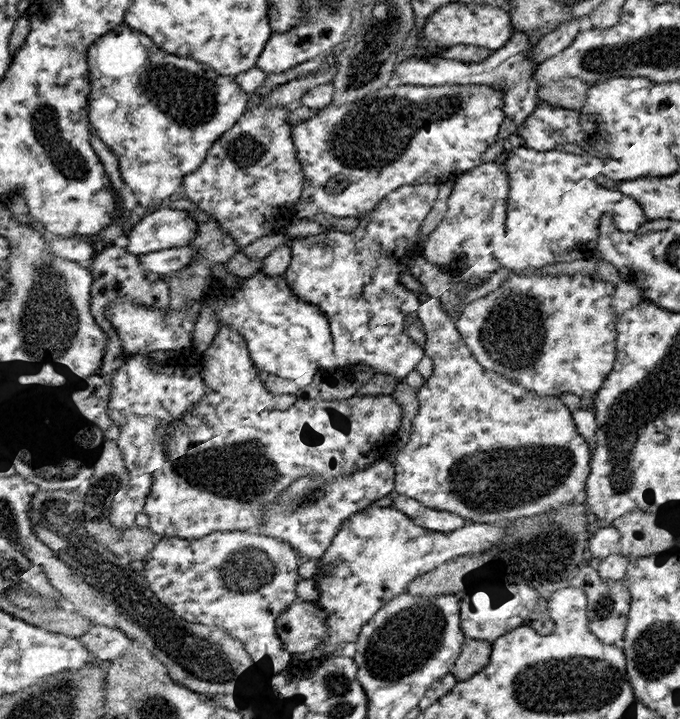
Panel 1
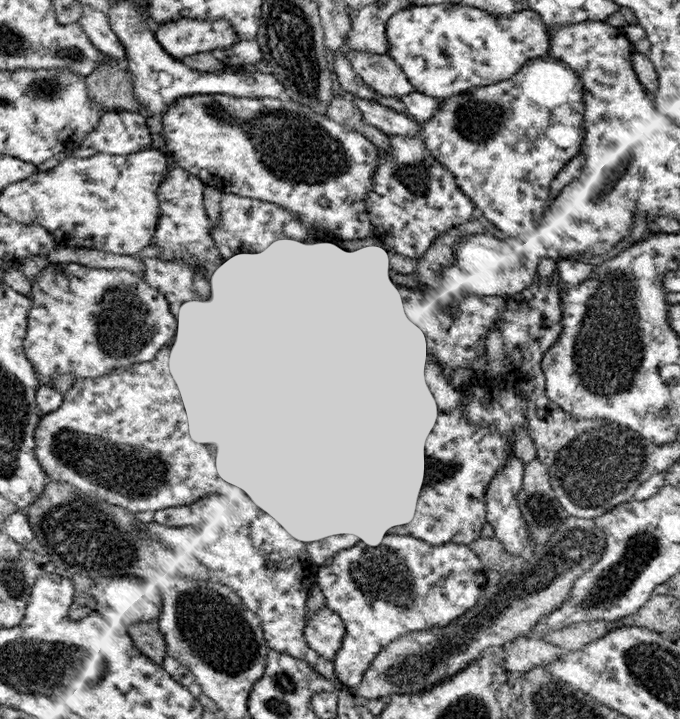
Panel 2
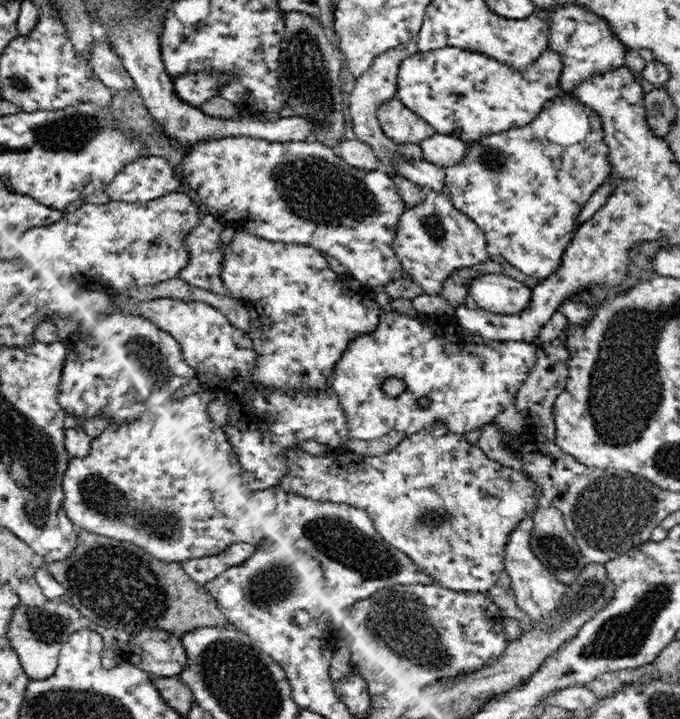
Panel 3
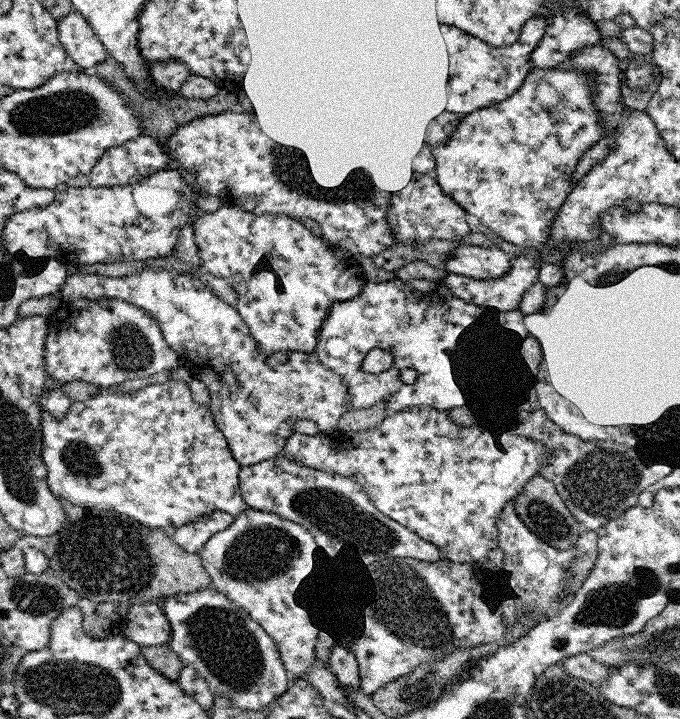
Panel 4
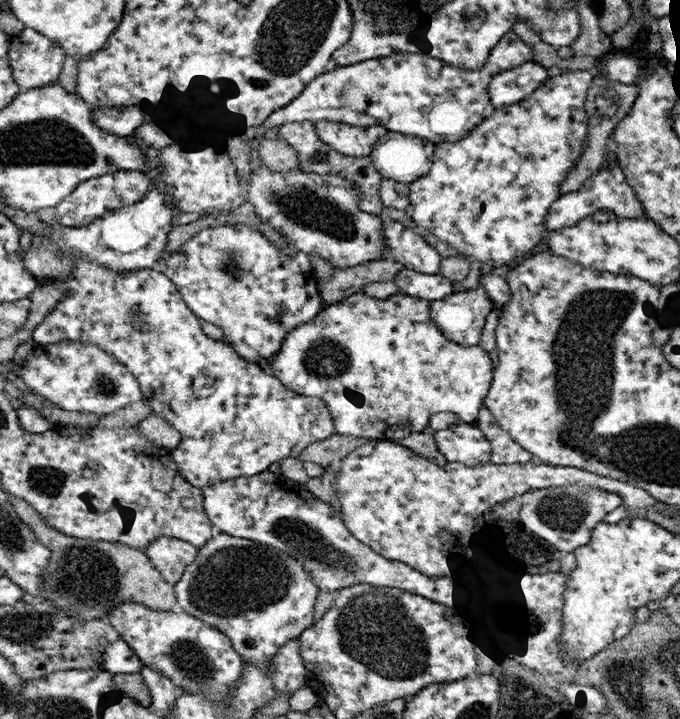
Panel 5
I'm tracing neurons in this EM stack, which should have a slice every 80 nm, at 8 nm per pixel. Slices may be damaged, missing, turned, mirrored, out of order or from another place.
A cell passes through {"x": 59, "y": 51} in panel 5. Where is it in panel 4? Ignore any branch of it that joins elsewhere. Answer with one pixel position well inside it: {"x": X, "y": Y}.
{"x": 81, "y": 40}

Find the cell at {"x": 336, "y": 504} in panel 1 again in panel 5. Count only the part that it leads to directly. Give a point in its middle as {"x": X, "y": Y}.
{"x": 267, "y": 508}

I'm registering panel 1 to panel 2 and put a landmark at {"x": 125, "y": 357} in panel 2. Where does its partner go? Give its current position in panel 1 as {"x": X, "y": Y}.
{"x": 510, "y": 366}

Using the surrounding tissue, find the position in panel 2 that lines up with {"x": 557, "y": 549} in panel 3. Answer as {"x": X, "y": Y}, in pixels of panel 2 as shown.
{"x": 539, "y": 503}

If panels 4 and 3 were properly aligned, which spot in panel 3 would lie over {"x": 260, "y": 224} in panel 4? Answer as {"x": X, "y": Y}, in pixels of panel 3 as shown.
{"x": 275, "y": 248}

